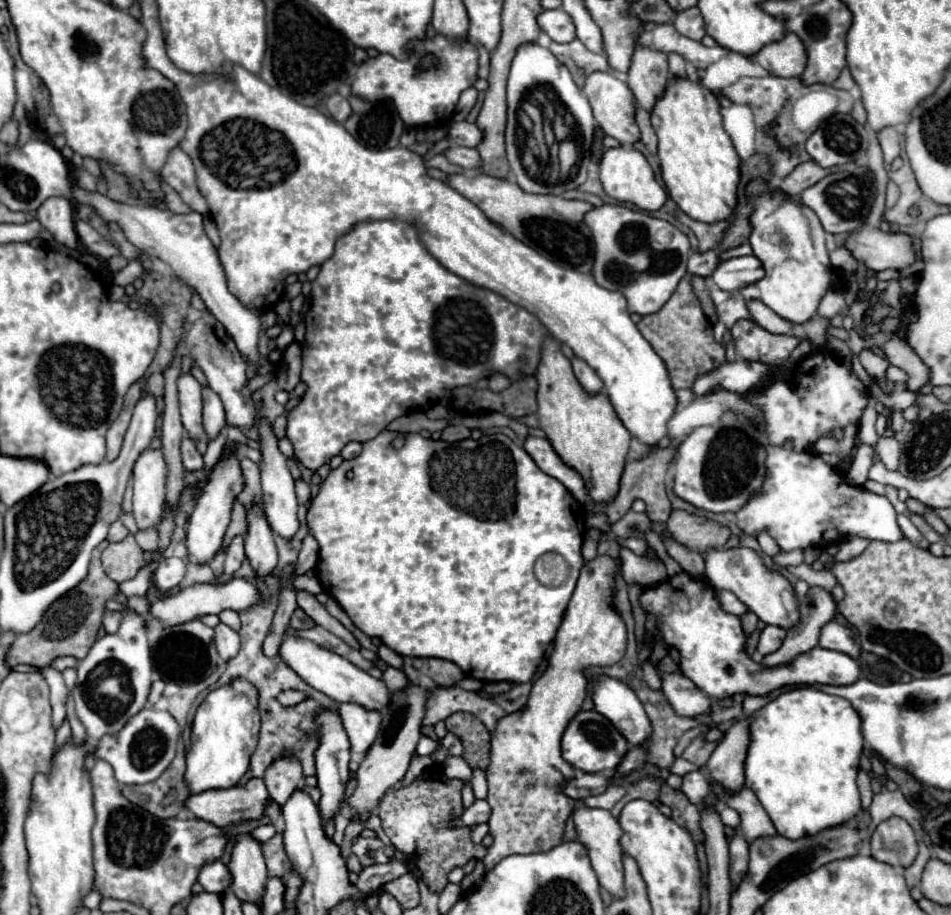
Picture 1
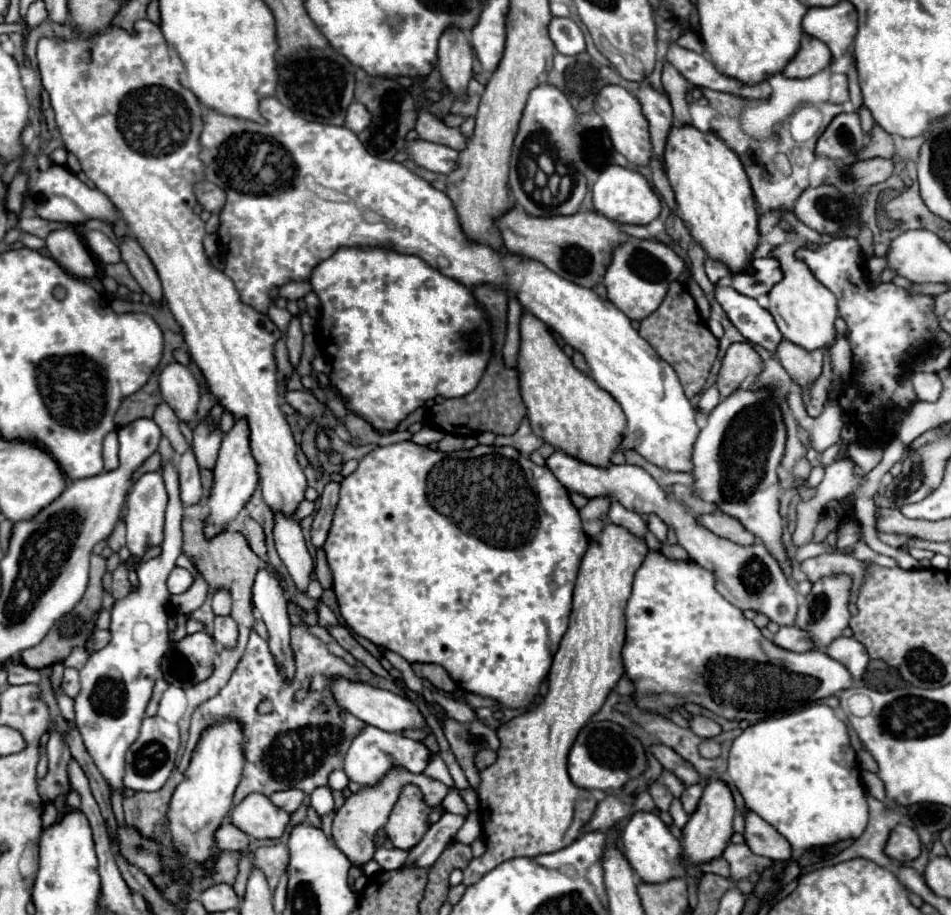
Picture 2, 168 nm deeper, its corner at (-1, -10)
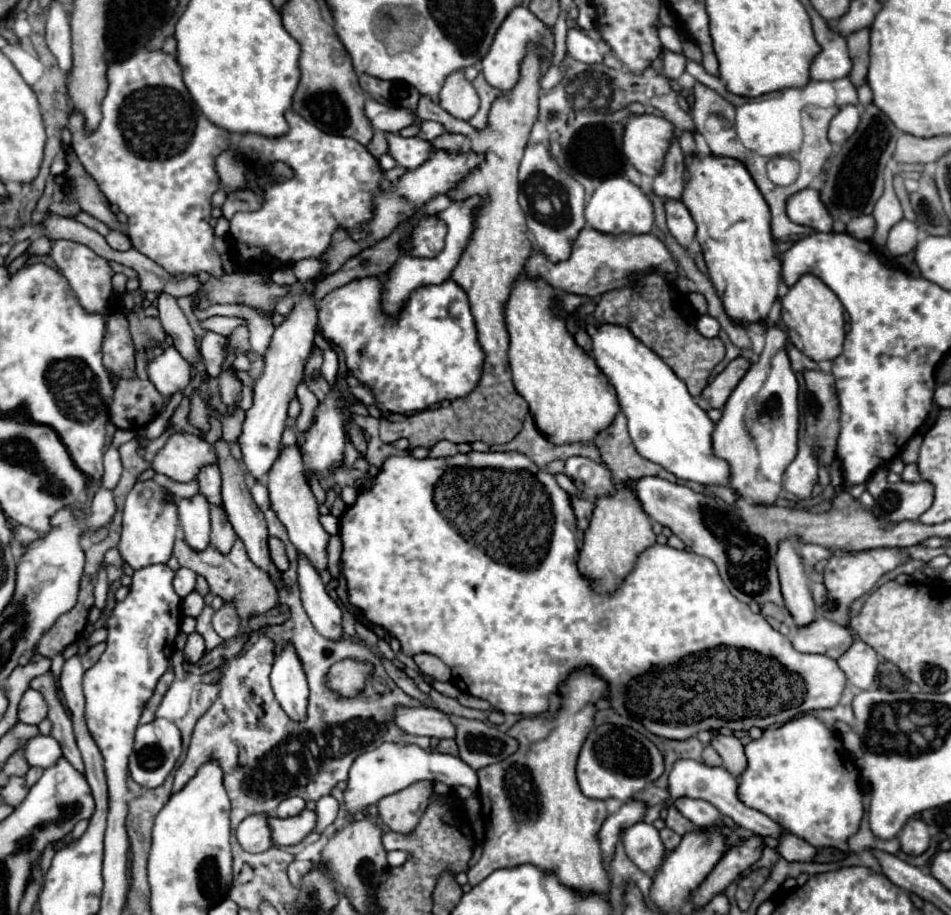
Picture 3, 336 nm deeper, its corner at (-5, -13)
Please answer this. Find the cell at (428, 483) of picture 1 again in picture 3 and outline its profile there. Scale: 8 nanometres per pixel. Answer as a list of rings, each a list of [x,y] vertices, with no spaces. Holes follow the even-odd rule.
[[[473,450],[469,454],[455,454],[447,458],[413,458],[411,454],[389,456],[379,468],[375,484],[371,488],[359,490],[355,504],[349,506],[339,518],[339,536],[343,542],[341,572],[347,580],[349,604],[357,608],[369,624],[379,626],[391,638],[397,638],[401,650],[407,656],[415,656],[419,652],[437,656],[451,668],[453,684],[461,692],[467,690],[471,696],[487,700],[495,710],[505,714],[537,716],[545,712],[549,694],[557,692],[567,674],[577,666],[591,666],[601,678],[609,682],[611,706],[617,714],[627,714],[635,718],[657,736],[685,740],[695,736],[699,730],[719,730],[721,726],[727,726],[731,730],[749,730],[751,726],[767,728],[773,724],[785,724],[797,714],[833,708],[841,700],[843,688],[847,684],[845,672],[837,666],[833,658],[823,654],[801,654],[793,650],[791,642],[783,634],[773,630],[761,614],[753,614],[747,604],[729,594],[715,562],[711,562],[709,558],[701,558],[693,552],[653,544],[639,556],[635,570],[625,578],[625,582],[615,590],[613,596],[601,596],[593,592],[589,580],[585,580],[577,570],[577,558],[583,546],[583,530],[577,526],[569,494],[559,488],[553,474],[537,468],[521,452]]]

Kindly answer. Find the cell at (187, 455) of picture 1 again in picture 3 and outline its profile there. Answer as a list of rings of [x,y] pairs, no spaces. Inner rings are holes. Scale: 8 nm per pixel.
[[[199,492],[193,498],[177,500],[179,520],[183,526],[185,542],[193,550],[205,550],[209,546],[209,502]]]

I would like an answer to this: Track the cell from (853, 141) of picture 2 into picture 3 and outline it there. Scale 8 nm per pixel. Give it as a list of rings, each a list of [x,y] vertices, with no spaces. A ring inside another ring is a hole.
[[[843,106],[829,124],[829,142],[837,146],[845,144],[855,134],[859,122],[861,122],[861,110],[857,106]]]

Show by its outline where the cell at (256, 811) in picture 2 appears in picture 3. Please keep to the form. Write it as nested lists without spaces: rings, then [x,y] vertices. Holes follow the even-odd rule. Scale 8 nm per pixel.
[[[303,810],[291,818],[279,818],[269,814],[267,826],[271,828],[271,840],[279,846],[291,846],[301,842],[315,828],[315,812]]]

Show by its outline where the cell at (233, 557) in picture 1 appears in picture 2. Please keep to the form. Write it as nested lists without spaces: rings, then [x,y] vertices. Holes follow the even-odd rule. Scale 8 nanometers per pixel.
[[[225,589],[215,591],[213,599],[211,599],[211,607],[215,615],[229,615],[231,613],[231,595]]]

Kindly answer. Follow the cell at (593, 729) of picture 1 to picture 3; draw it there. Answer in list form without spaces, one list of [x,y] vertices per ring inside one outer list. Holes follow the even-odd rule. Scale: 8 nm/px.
[[[601,724],[591,730],[577,760],[577,782],[581,792],[597,800],[619,798],[627,802],[647,784],[653,784],[661,774],[663,756],[659,754],[657,746],[637,730],[627,726]]]

